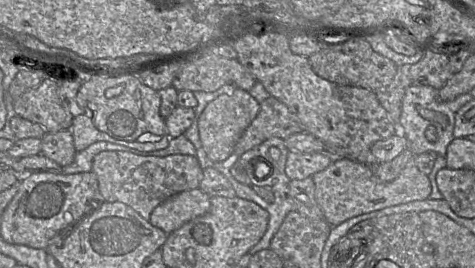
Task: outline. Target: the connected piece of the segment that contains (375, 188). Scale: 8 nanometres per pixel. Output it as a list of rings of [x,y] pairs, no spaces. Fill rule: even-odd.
[[[333,158],[333,162],[323,171],[312,176],[315,184],[315,198],[325,221],[337,226],[344,221],[372,211],[411,201],[430,198],[432,186],[428,175],[419,170],[411,159],[399,176],[390,182],[380,181],[374,173],[374,166],[360,163],[350,158]]]

